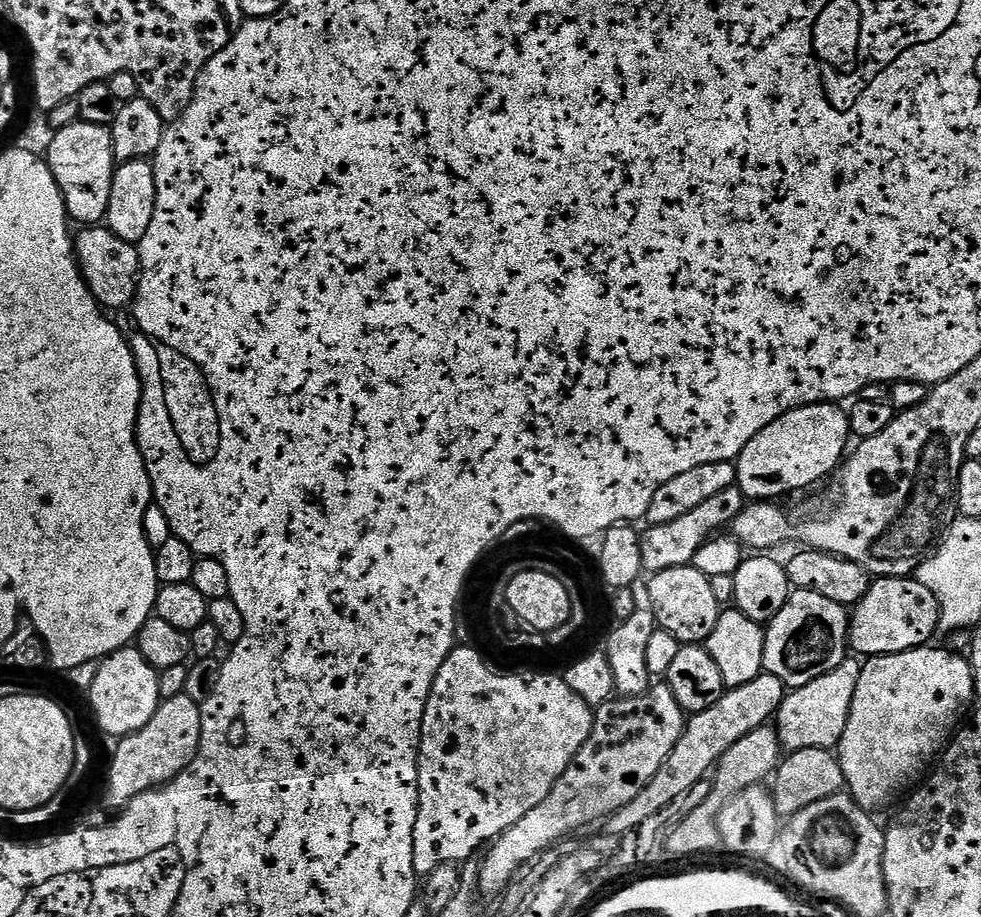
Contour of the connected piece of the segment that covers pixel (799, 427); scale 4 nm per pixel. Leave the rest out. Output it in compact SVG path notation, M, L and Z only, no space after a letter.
M839 403L807 404L801 408L791 408L786 414L779 416L766 430L758 430L750 442L742 450L742 454L736 457L736 483L742 489L745 497L752 502L772 502L776 496L784 496L787 492L796 492L799 488L808 488L811 484L819 482L823 476L828 476L841 467L846 453L849 451L850 422L848 413Z

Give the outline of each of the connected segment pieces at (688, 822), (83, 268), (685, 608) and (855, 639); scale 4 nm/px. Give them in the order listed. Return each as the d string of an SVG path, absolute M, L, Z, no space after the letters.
M775 727L759 728L746 734L746 738L742 738L742 742L734 742L734 746L730 746L730 750L726 750L726 754L714 769L714 775L710 780L712 793L706 798L706 802L702 802L702 806L698 806L698 810L691 812L677 828L672 829L670 833L672 840L667 841L666 847L675 850L680 857L695 857L696 852L708 852L712 847L717 847L720 844L720 831L716 825L716 819L720 817L724 803L742 790L760 784L764 782L764 779L767 781L775 773L776 766L781 759L782 745L776 735Z
M88 226L84 232L75 237L76 261L80 264L80 272L84 275L84 280L88 283L88 289L94 294L94 298L99 302L100 307L105 310L112 308L127 309L136 298L136 288L140 283L140 250L137 245L130 242L122 242L118 234L114 234L107 226Z
M678 566L651 573L647 581L658 627L674 634L681 646L703 645L707 642L710 634L714 634L714 626L718 626L718 618L722 611L718 598L714 598L714 586L709 573L699 572L696 566Z
M886 576L873 579L866 590L866 598L851 609L848 642L857 657L891 657L896 652L925 647L931 641L928 639L937 635L939 626L940 607L934 594L930 594L922 582L903 576Z

